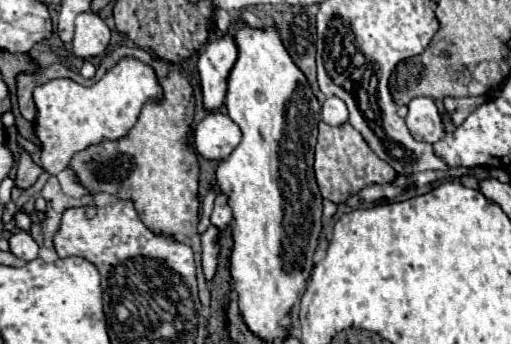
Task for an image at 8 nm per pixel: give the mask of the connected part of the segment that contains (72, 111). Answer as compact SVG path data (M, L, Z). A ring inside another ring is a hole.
M123 58L111 70L111 80L99 80L89 88L63 78L49 80L47 84L37 86L33 90L33 100L37 108L33 128L35 136L41 140L43 168L49 174L59 174L63 168L67 168L75 152L103 140L123 138L127 130L135 124L143 102L151 96L161 96L157 76L147 64L135 58Z

